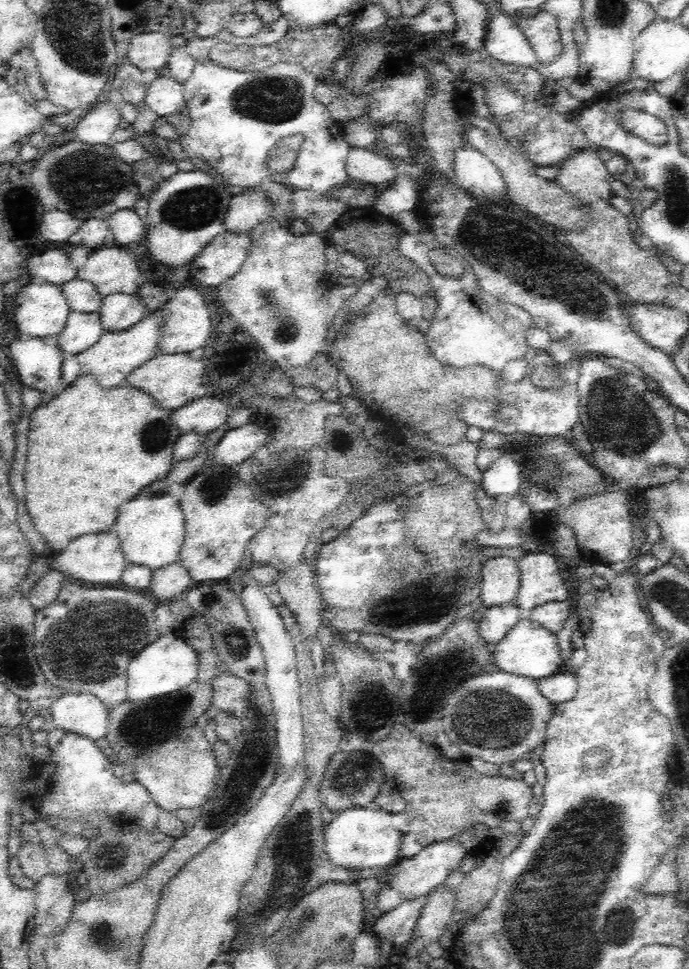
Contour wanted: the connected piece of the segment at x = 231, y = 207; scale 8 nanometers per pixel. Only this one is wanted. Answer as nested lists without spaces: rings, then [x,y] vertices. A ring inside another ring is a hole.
[[[263,192],[238,193],[229,200],[223,227],[228,232],[244,234],[270,217],[274,219],[273,204]]]

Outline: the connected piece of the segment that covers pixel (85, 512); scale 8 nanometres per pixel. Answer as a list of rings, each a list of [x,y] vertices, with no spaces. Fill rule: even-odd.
[[[94,375],[80,376],[78,380],[74,380],[69,385],[63,386],[56,395],[49,397],[45,402],[50,402],[50,404],[44,406],[44,403],[42,403],[40,408],[36,408],[32,412],[30,418],[27,461],[23,472],[24,483],[26,483],[24,484],[25,505],[36,530],[40,532],[40,536],[46,541],[48,550],[62,551],[74,538],[78,538],[82,534],[88,534],[88,532],[106,532],[108,528],[112,528],[112,524],[116,520],[116,508],[120,504],[124,504],[124,502],[132,500],[134,496],[138,496],[140,490],[146,488],[148,484],[152,484],[154,480],[165,478],[174,462],[173,445],[178,441],[181,433],[172,423],[171,412],[156,406],[155,400],[147,392],[128,384],[106,390],[98,384]]]

